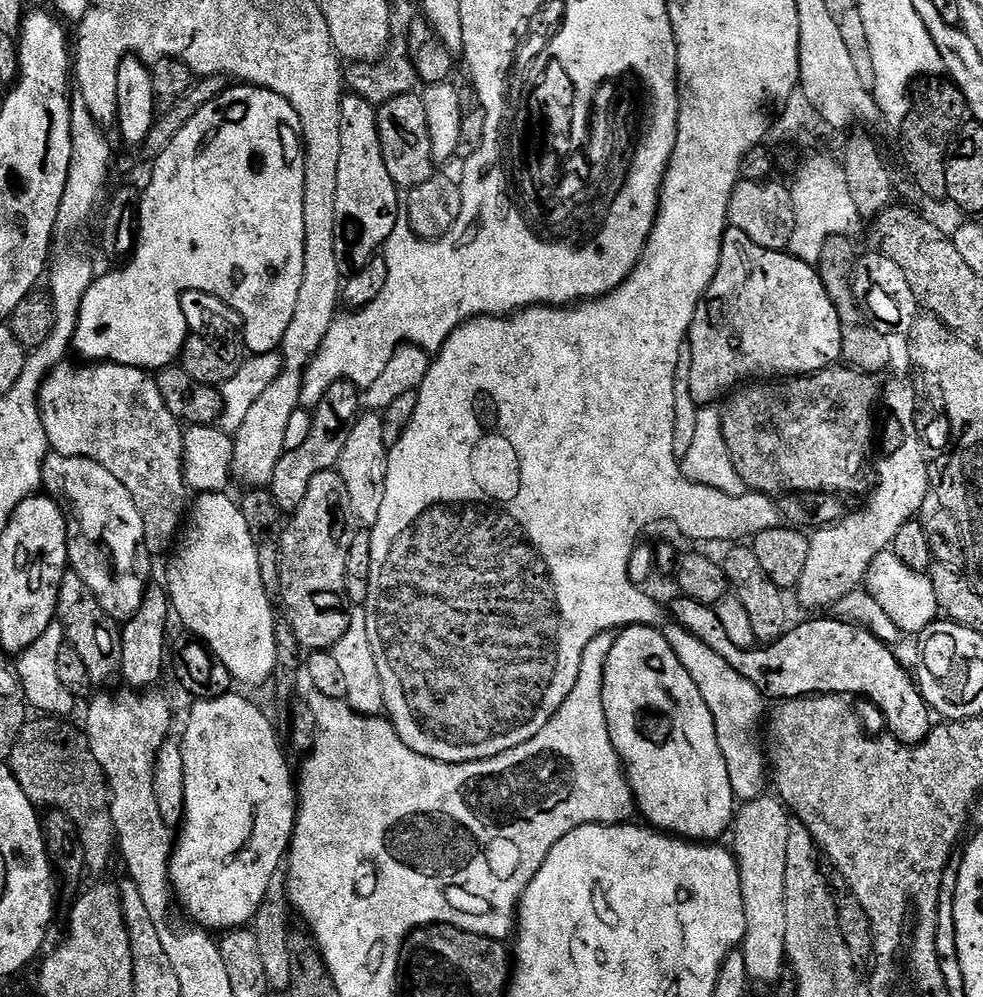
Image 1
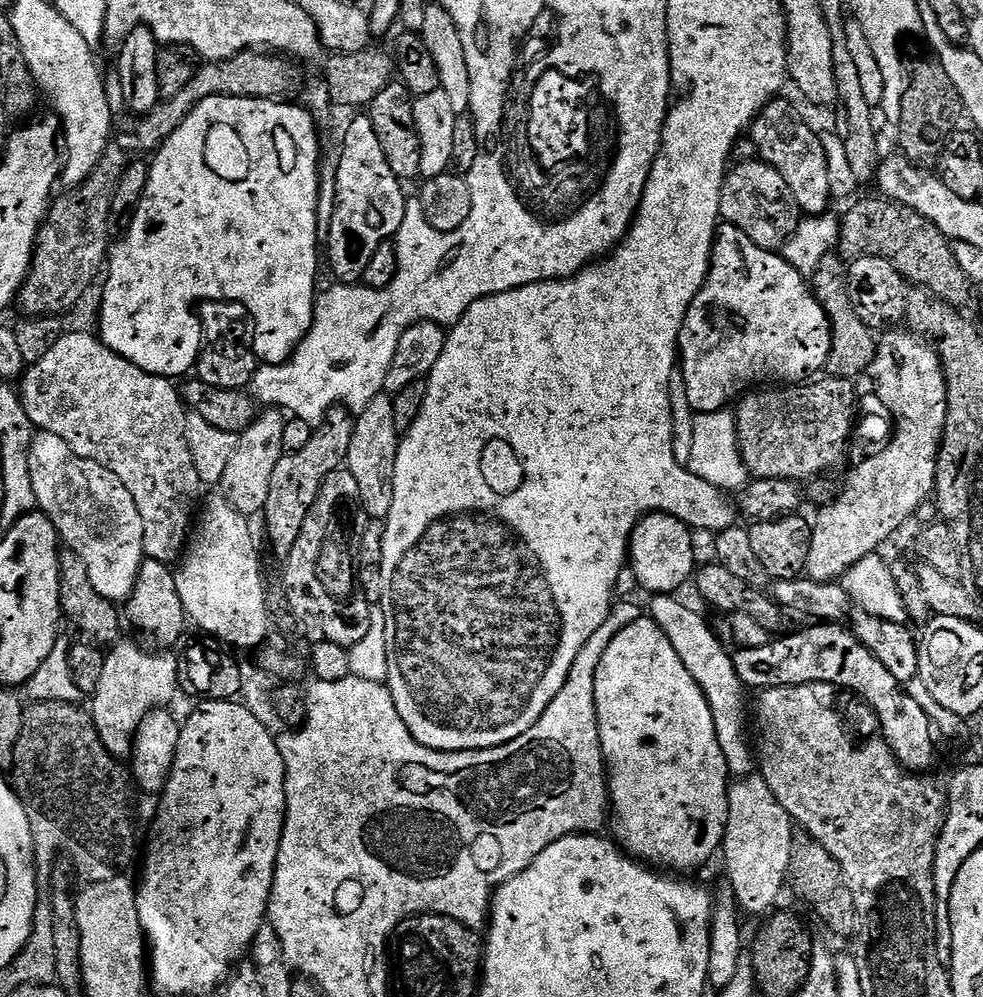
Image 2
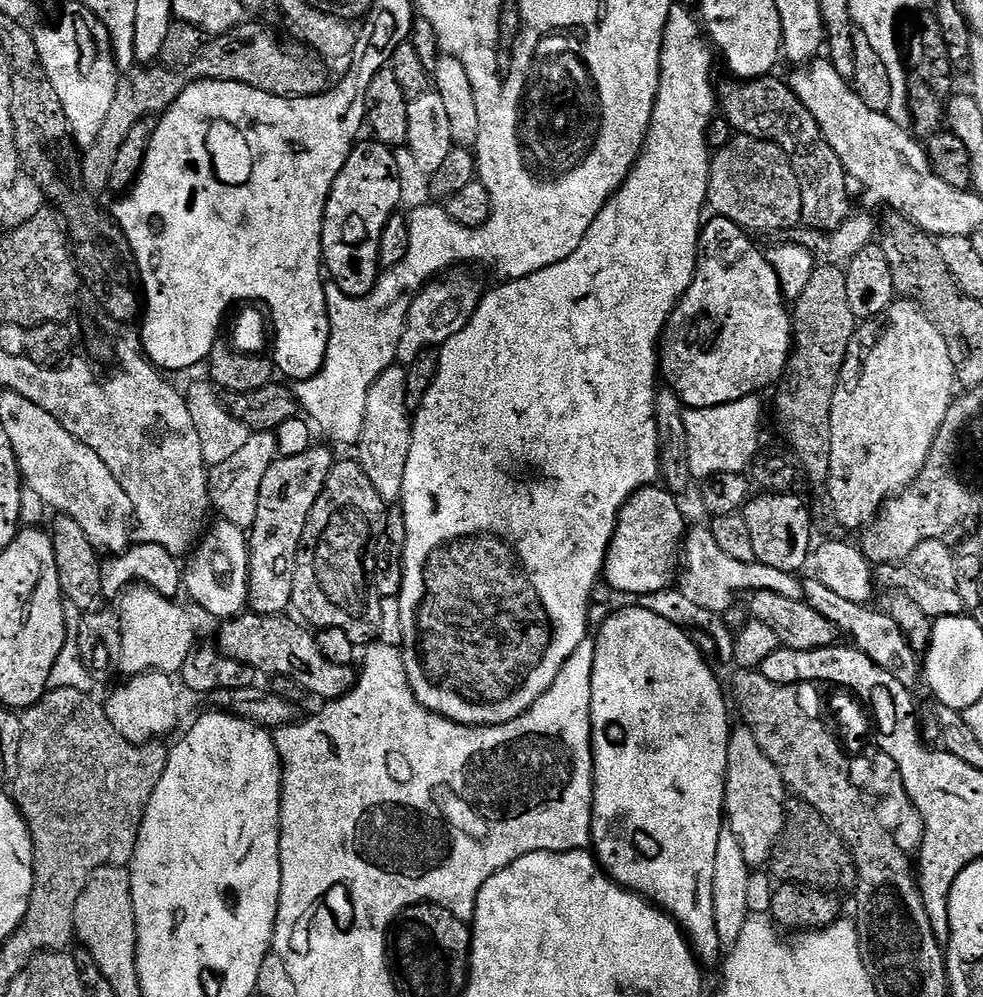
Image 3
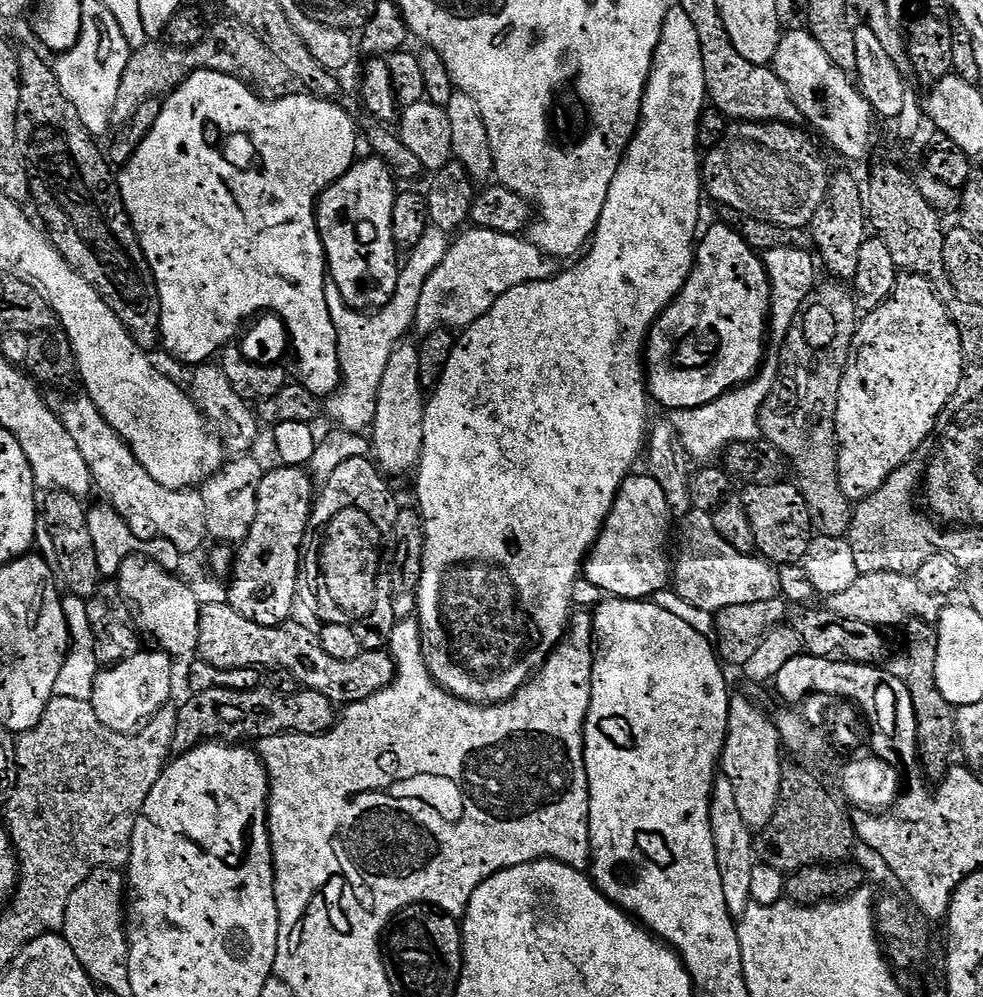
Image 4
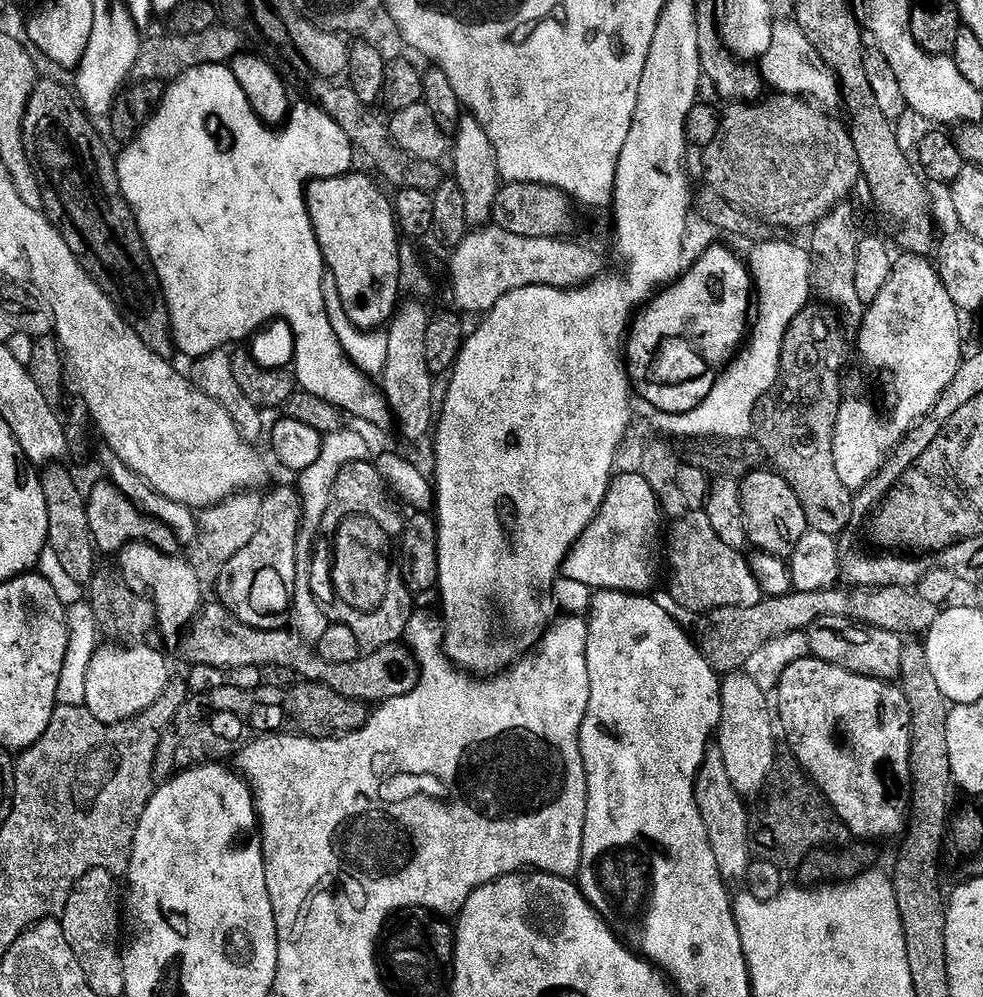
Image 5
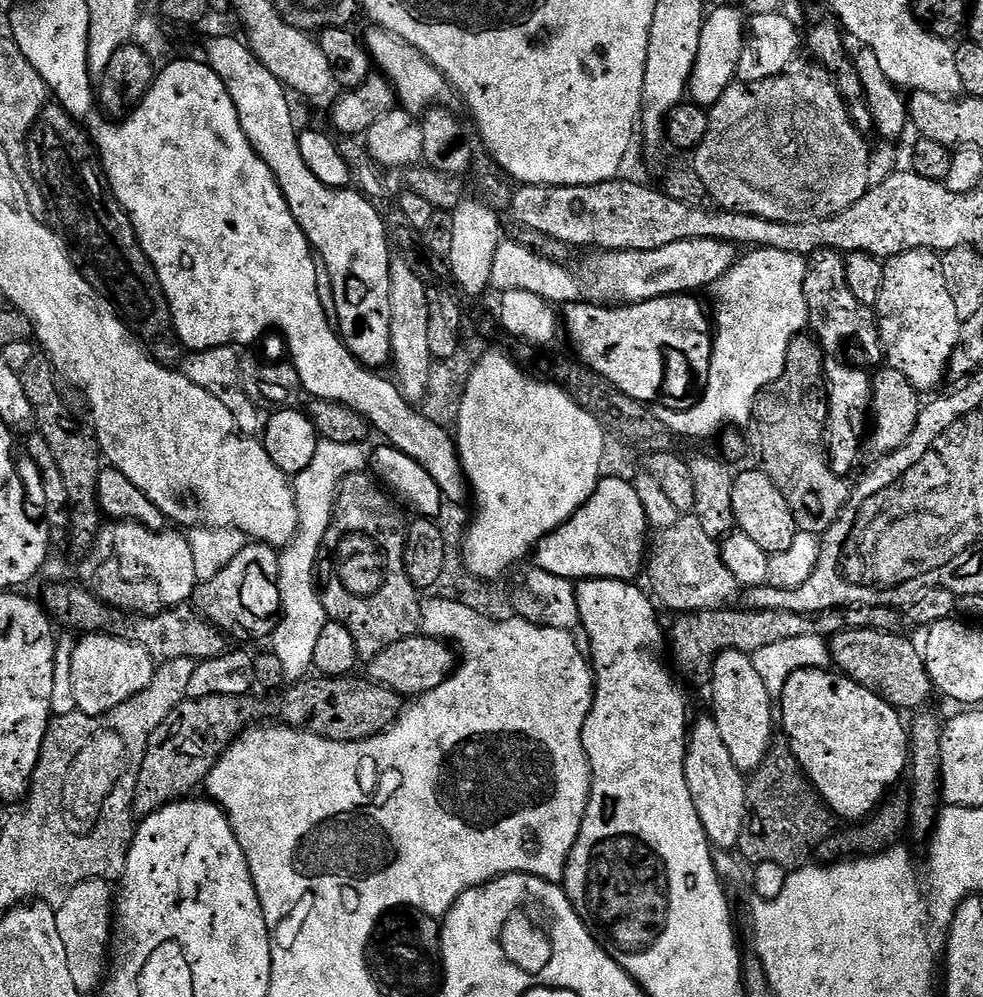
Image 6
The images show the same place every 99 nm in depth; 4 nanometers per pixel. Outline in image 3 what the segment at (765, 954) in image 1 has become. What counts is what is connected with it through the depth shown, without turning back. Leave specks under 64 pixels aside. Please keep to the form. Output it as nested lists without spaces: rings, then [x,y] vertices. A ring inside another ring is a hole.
[[[736,726],[728,737],[728,769],[724,791],[724,811],[727,827],[738,838],[749,869],[760,870],[771,861],[773,852],[784,832],[786,789],[782,774],[754,738],[747,726]]]

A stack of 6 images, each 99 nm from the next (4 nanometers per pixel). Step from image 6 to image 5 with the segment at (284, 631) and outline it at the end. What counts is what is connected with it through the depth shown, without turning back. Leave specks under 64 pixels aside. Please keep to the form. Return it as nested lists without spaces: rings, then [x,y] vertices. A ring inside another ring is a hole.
[[[341,426],[336,432],[325,435],[322,439],[322,454],[311,466],[299,473],[298,493],[302,505],[302,519],[300,522],[300,533],[296,538],[296,589],[292,592],[292,607],[290,609],[291,619],[296,620],[295,631],[299,635],[308,638],[312,632],[312,612],[314,616],[314,605],[316,599],[310,590],[310,574],[312,573],[312,557],[318,541],[312,532],[321,531],[324,516],[328,512],[328,504],[332,501],[334,482],[342,470],[342,466],[350,466],[350,462],[362,462],[368,460],[368,440],[360,432],[352,428]]]

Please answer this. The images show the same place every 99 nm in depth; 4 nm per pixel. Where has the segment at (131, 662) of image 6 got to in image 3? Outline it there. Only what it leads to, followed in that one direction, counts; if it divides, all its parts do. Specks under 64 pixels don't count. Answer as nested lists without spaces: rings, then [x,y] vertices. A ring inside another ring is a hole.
[[[144,672],[140,676],[125,679],[124,685],[109,698],[106,703],[106,713],[108,720],[114,726],[114,730],[126,742],[137,746],[148,746],[159,736],[168,736],[176,728],[176,723],[180,720],[180,708],[176,705],[176,688],[172,685],[173,677],[163,672]]]

